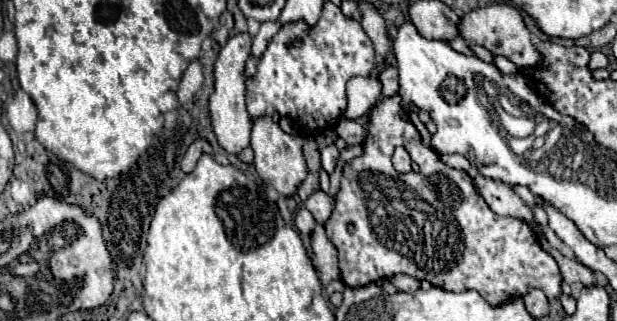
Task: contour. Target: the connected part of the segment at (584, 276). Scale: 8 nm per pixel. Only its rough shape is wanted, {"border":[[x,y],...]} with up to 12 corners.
{"border":[[540,236],[540,246],[558,262],[564,282],[596,284],[592,270],[562,256]]}

